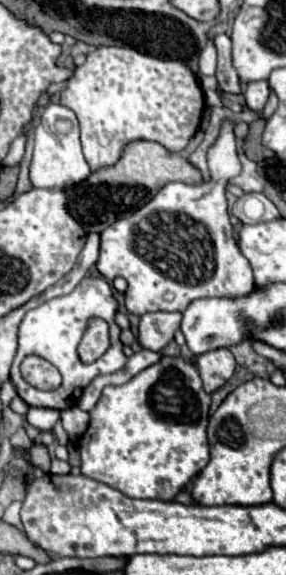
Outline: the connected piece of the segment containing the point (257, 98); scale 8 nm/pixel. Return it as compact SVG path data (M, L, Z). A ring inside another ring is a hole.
M254 81L254 83L248 83L246 91L244 91L244 99L246 99L246 105L252 109L252 111L260 111L264 107L264 103L268 101L268 95L270 95L270 87L266 81Z

